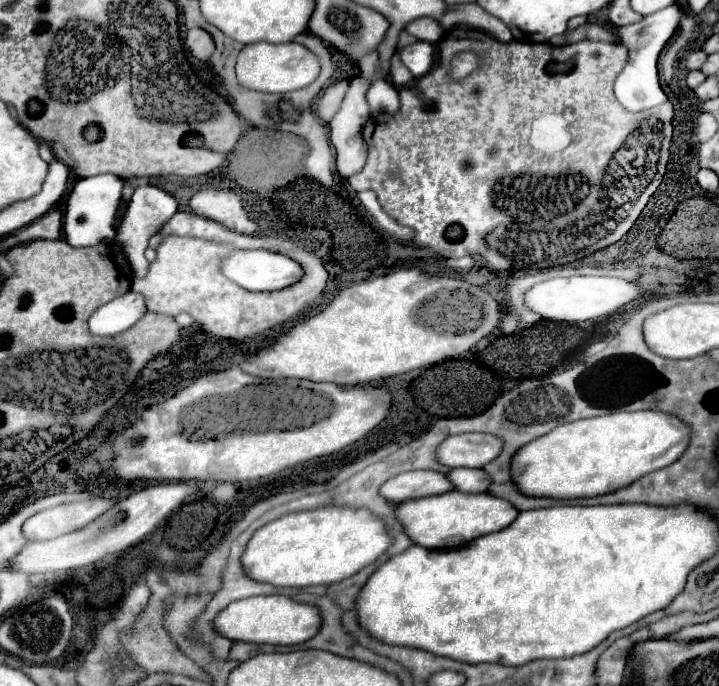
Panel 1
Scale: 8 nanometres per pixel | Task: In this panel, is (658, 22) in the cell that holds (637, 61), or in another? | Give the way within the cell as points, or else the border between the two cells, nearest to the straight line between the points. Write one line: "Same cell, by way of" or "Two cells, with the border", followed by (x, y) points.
Same cell, by way of (645, 53)

